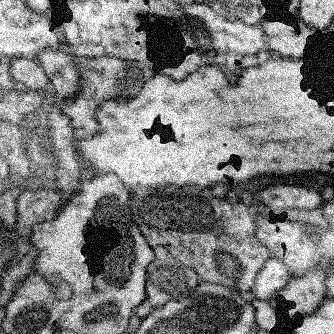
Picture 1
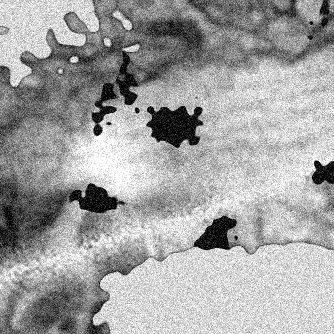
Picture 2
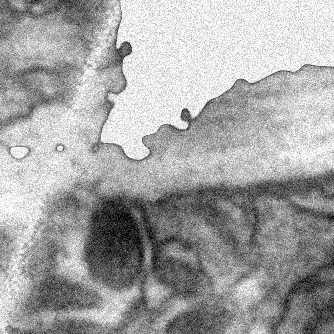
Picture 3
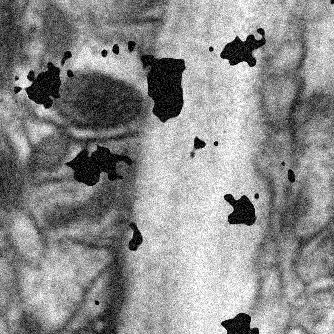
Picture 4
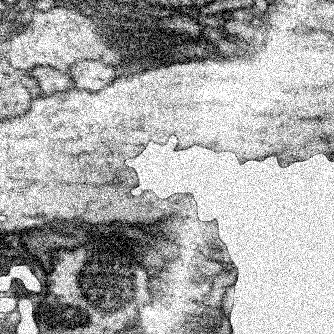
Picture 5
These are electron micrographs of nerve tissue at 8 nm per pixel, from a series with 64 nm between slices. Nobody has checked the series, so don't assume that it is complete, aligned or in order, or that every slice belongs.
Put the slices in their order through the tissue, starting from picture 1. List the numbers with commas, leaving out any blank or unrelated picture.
1, 2, 4, 3, 5

